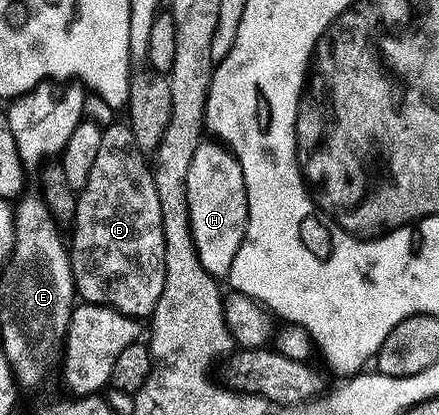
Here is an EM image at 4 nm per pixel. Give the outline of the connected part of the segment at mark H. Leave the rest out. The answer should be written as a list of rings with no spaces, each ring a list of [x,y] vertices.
[[[203,141],[188,168],[188,217],[200,265],[213,277],[229,276],[246,240],[248,189],[244,169],[233,151],[218,141]]]

